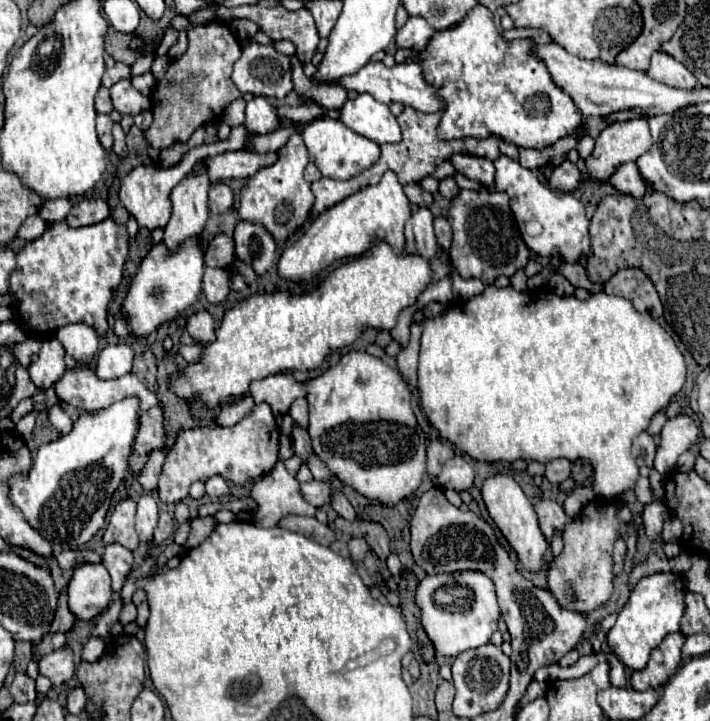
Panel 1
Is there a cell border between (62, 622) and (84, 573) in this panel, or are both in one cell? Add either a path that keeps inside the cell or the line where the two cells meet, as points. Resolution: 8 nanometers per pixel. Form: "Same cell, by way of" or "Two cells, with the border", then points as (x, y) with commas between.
Two cells, with the border (66, 591), (68, 592), (69, 610), (71, 611), (71, 614), (73, 614), (73, 616), (76, 618), (76, 620)

